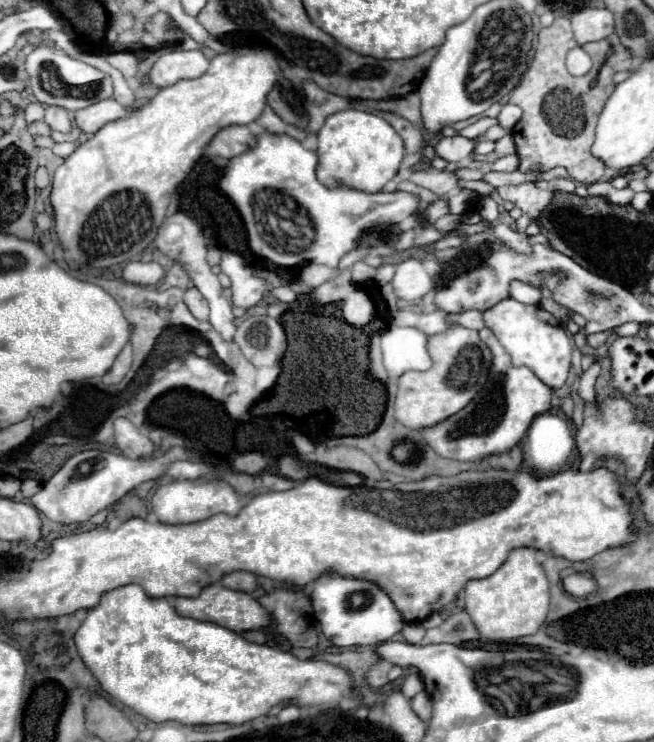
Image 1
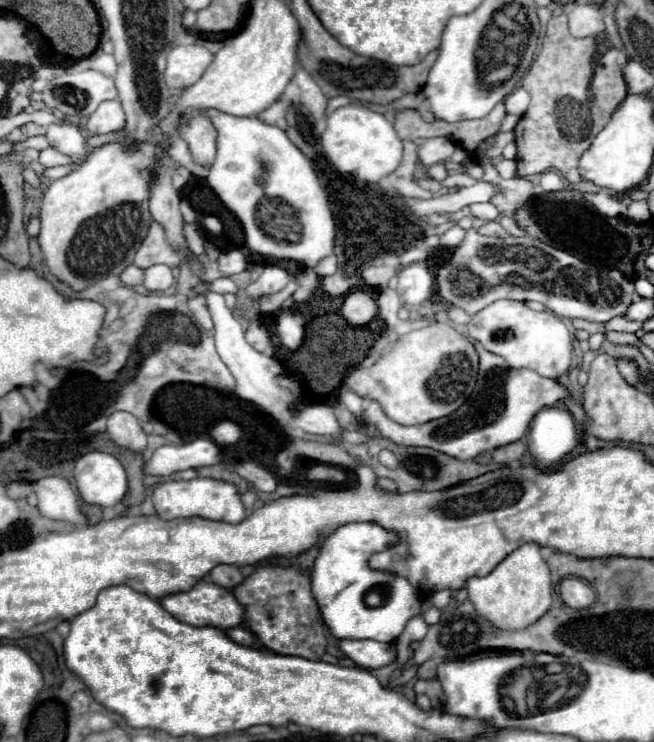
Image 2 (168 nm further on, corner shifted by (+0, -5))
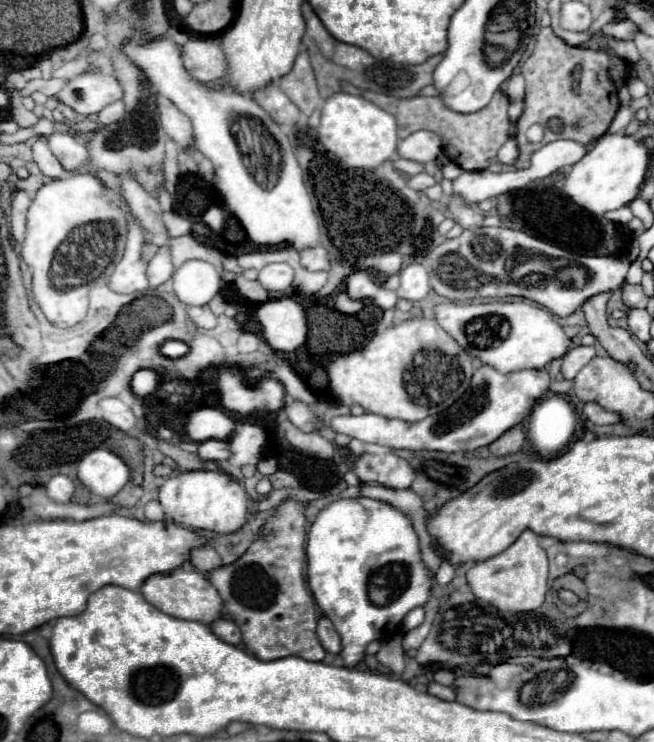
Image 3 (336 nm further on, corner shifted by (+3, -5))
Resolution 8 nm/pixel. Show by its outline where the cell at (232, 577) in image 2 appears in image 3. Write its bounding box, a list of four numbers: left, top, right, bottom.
[190,545,222,573]

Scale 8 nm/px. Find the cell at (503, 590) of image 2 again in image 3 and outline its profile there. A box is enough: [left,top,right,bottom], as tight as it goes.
[466,529,548,611]

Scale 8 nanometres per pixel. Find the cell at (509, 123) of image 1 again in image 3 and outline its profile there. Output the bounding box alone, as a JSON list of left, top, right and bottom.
[502,73,524,99]

